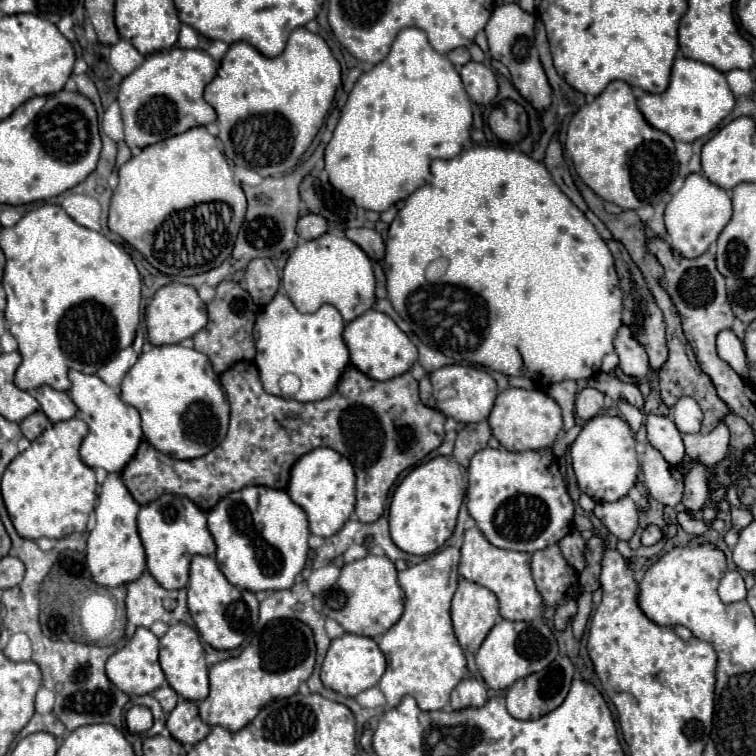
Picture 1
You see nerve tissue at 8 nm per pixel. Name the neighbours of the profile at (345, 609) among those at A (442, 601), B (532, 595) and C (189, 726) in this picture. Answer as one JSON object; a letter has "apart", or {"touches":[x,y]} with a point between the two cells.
{"A":{"touches":[401,614]},"B":"apart","C":"apart"}

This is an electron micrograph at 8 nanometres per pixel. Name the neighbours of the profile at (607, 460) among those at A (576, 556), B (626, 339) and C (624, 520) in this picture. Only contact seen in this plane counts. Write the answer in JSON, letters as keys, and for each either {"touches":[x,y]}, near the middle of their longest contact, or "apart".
{"A":"apart","B":"apart","C":{"touches":[615,500]}}

